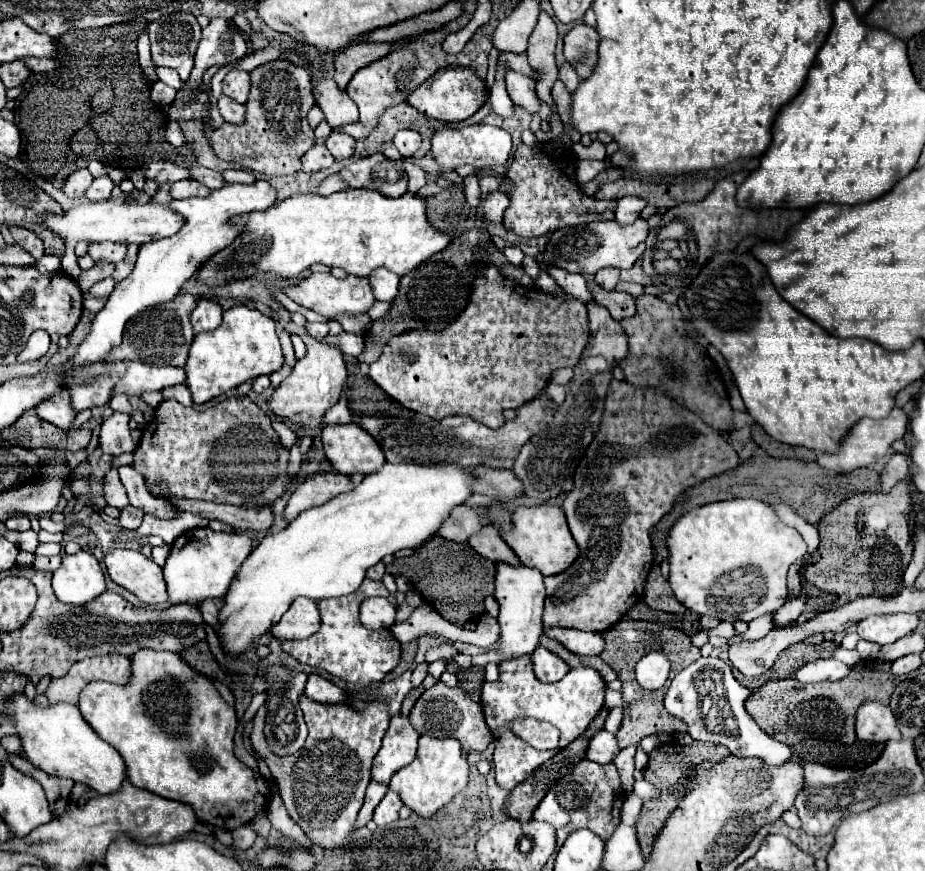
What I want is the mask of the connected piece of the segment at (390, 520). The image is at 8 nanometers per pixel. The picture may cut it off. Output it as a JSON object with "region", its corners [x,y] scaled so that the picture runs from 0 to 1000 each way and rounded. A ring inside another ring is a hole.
{"region":[[[496,530],[416,533],[410,542],[395,546],[382,563],[358,572],[349,581],[325,588],[304,611],[289,613],[267,638],[243,684],[243,696],[237,705],[237,712],[239,737],[243,739],[245,749],[265,751],[276,732],[302,714],[302,710],[323,684],[347,689],[379,682],[390,673],[397,652],[412,645],[414,638],[427,636],[436,629],[453,629],[477,606],[479,597],[483,597],[483,590],[488,590],[492,581],[503,579],[503,574],[511,569],[511,558],[516,553],[511,544],[514,537],[516,535],[501,535]]]}

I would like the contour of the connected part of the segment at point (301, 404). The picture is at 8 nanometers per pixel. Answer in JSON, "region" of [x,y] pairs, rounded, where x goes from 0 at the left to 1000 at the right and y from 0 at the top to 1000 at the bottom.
{"region":[[[316,369],[310,372],[309,380],[312,383],[321,383],[328,389],[332,400],[332,409],[328,413],[321,413],[317,427],[295,450],[291,459],[291,471],[308,482],[315,482],[317,487],[341,491],[341,489],[347,489],[347,480],[351,471],[356,471],[366,459],[366,452],[375,436],[373,411],[364,397],[351,390],[336,388],[329,375],[321,374]]]}

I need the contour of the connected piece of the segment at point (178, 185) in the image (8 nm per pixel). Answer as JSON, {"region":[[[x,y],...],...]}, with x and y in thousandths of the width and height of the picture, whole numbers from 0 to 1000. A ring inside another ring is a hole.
{"region":[[[194,207],[194,209],[187,209],[185,216],[183,216],[183,223],[187,227],[206,227],[206,225],[224,225],[228,218],[219,211],[215,211],[213,207]]]}

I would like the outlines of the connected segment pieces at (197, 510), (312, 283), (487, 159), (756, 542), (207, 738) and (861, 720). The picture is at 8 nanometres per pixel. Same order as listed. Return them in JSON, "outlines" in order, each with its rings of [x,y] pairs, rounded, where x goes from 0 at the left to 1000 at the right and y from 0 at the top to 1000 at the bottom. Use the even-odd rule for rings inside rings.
{"outlines":[[[[189,569],[185,574],[187,583],[194,588],[206,588],[211,592],[217,592],[222,597],[239,597],[243,602],[250,602],[254,608],[291,608],[295,599],[293,583],[261,583],[261,581],[248,581],[248,579],[232,579],[232,576],[215,576],[215,574],[198,574],[196,569]]],[[[336,315],[334,319],[330,319],[323,328],[317,328],[317,331],[308,331],[308,338],[319,344],[321,349],[351,363],[354,367],[360,367],[362,363],[369,363],[369,361],[397,361],[405,347],[403,342],[403,335],[401,335],[401,328],[399,328],[399,321],[397,319],[388,319],[388,317],[375,317],[373,321],[366,321],[362,319],[360,315]]],[[[511,142],[503,147],[479,147],[468,154],[466,161],[468,170],[468,181],[475,191],[492,195],[494,191],[507,188],[514,193],[535,193],[544,191],[550,181],[552,175],[552,156],[548,149],[537,147],[537,145],[526,145],[526,142]]],[[[816,572],[782,574],[749,583],[728,602],[721,627],[725,648],[723,670],[732,689],[754,705],[766,705],[786,714],[812,714],[818,707],[840,703],[849,693],[849,661],[853,650],[872,641],[872,625],[866,613],[849,604],[827,576]]],[[[152,744],[146,749],[146,755],[142,755],[142,781],[133,788],[109,781],[96,783],[85,799],[85,815],[92,829],[133,868],[137,896],[144,902],[168,909],[183,918],[206,923],[217,944],[241,953],[254,953],[269,946],[269,941],[289,925],[291,907],[286,896],[282,898],[280,889],[276,893],[276,886],[252,866],[252,845],[256,838],[254,813],[239,801],[237,792],[224,776],[209,769],[194,751]],[[213,834],[215,861],[211,861],[211,852],[204,850],[204,843],[209,843]]],[[[935,806],[926,815],[926,847],[935,852],[974,850],[974,840],[963,813],[950,806]]]]}

